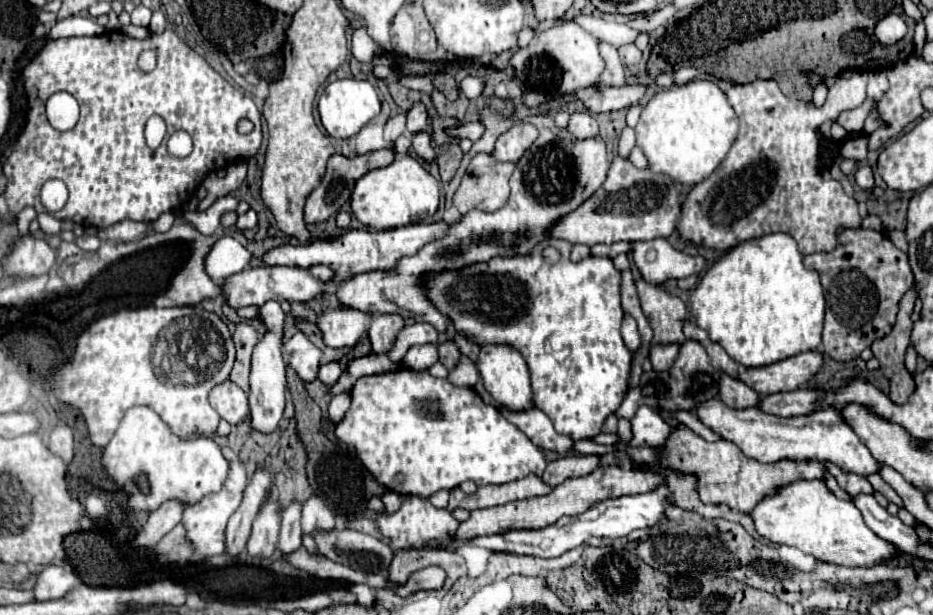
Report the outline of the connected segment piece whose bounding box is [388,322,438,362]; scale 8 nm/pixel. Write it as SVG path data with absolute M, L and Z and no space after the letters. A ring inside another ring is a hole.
M418 322L418 324L412 324L412 326L404 326L402 332L398 334L396 344L394 344L394 352L390 352L388 358L394 360L394 362L400 362L410 346L436 344L436 342L438 342L438 332L434 330L434 326L424 324L424 322Z

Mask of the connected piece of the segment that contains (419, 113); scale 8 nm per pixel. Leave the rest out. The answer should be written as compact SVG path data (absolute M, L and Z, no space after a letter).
M416 104L408 114L408 132L410 134L418 134L418 132L422 132L424 130L424 126L426 126L426 108L424 108L424 104Z

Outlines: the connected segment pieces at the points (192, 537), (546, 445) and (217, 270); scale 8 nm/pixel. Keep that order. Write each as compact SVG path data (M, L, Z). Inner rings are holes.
M234 462L228 474L228 480L224 484L224 488L216 494L208 494L204 496L198 504L186 506L184 514L182 514L182 526L186 528L186 540L192 542L194 546L194 558L196 560L206 560L212 556L220 556L224 554L224 530L226 530L226 520L232 516L234 508L238 508L240 500L242 500L242 492L248 484L246 478L246 470L240 462Z
M502 408L506 420L516 424L538 448L552 450L558 454L566 454L574 448L574 440L570 436L558 434L552 426L552 420L538 408L530 408L524 412L510 412Z
M226 236L214 244L210 250L210 256L206 256L206 272L220 282L224 282L228 276L242 272L248 268L252 260L252 254L234 238Z

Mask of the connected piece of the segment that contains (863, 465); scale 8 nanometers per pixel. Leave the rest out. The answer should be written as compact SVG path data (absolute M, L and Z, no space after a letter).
M710 400L710 404L702 404L696 408L698 418L724 440L734 442L748 458L758 462L778 462L778 460L816 460L816 462L832 462L842 472L858 474L868 478L870 474L880 472L880 462L874 460L870 450L860 442L854 430L840 418L834 408L826 408L814 412L810 416L798 418L782 418L774 414L766 414L760 408L746 408L746 410L732 410L722 400Z

